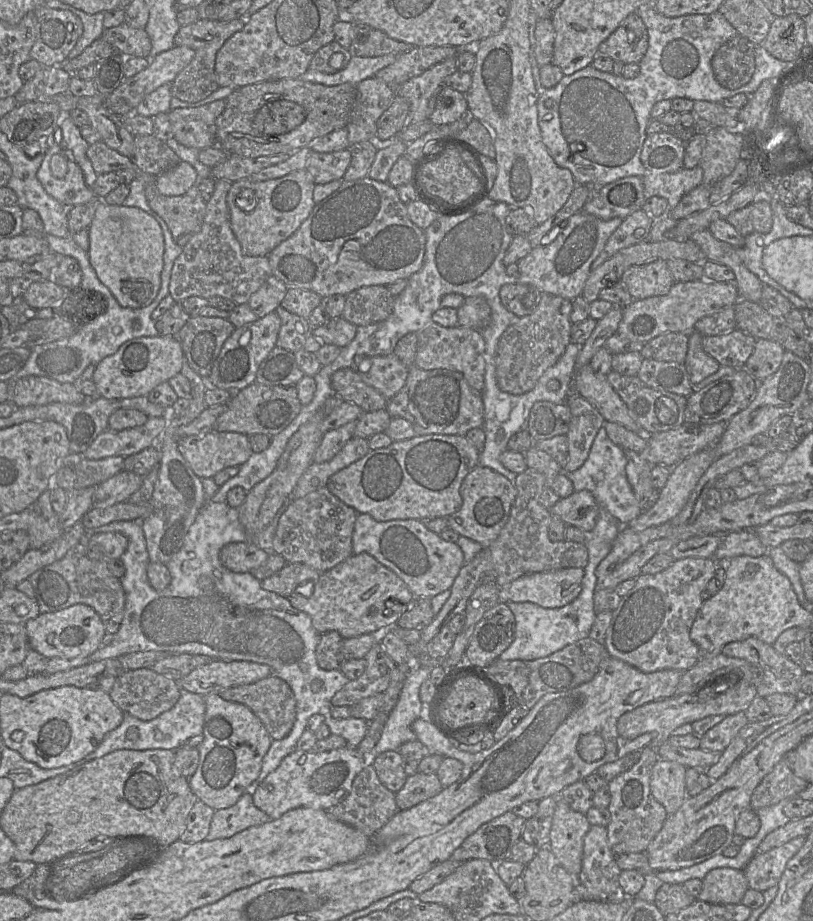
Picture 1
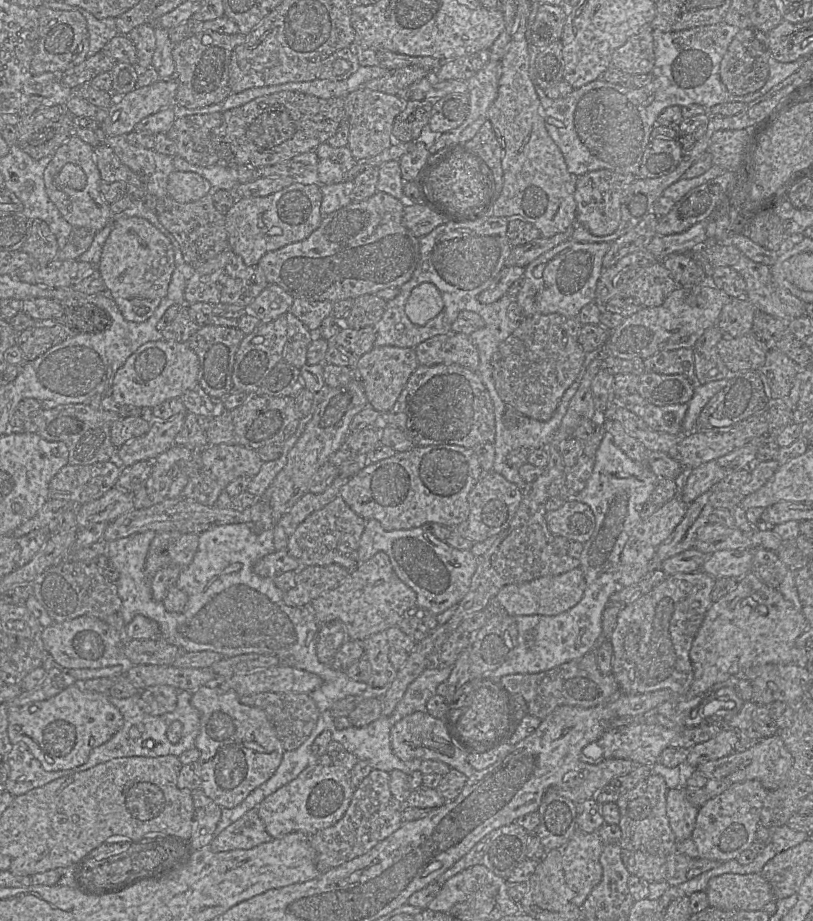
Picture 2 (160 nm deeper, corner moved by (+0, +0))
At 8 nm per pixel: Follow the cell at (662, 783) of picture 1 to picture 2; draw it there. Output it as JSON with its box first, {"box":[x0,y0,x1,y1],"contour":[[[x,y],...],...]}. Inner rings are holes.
{"box":[666,788,698,841],"contour":[[[683,788],[668,789],[666,812],[677,841],[691,837],[695,828],[698,809],[685,798]]]}

